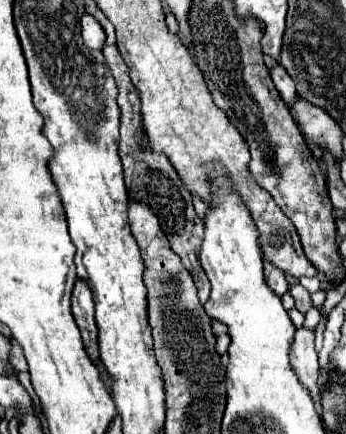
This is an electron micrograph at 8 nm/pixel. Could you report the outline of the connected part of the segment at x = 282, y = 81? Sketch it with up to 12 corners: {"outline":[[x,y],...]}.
{"outline":[[282,65],[270,69],[272,81],[290,107],[296,85]]}

